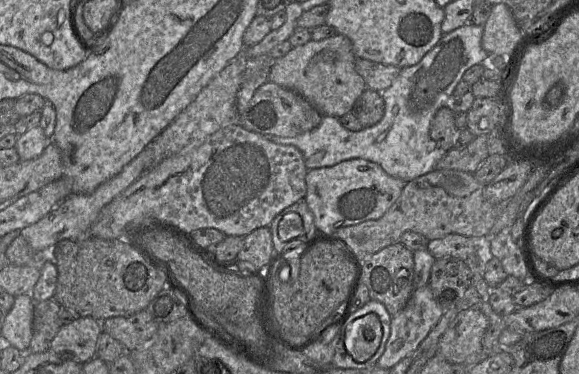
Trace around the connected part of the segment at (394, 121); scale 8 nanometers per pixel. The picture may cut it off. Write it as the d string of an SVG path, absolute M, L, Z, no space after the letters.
M468 22L449 33L442 34L439 42L417 64L400 69L399 75L392 84L385 90L378 91L384 100L384 114L372 126L364 127L359 131L350 131L341 125L337 117L323 116L316 128L294 137L263 136L278 144L297 147L304 156L308 170L330 167L344 160L362 158L377 163L387 174L402 179L405 182L431 172L436 169L437 163L444 157L447 151L438 148L431 139L429 134L430 123L436 111L440 107L446 106L447 100L452 95L458 82L462 79L464 72L475 64L481 63L485 68L485 64L488 63L489 53L481 46L482 34L483 26Z

